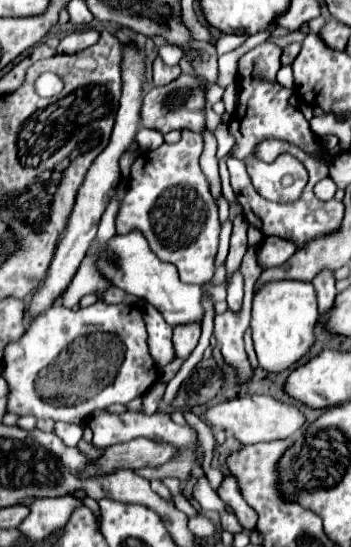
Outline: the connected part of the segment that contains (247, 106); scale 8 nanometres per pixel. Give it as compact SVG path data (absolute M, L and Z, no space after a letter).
M258 46L246 52L238 60L236 74L238 74L240 102L236 106L234 118L228 124L236 140L232 150L234 158L252 160L254 146L258 144L258 140L266 140L266 136L274 136L276 140L286 140L290 144L304 148L306 152L312 152L312 146L316 144L308 120L302 116L302 112L296 106L288 104L292 90L286 90L280 84L276 84L276 72L280 70L280 54L282 54L282 48L278 46Z

